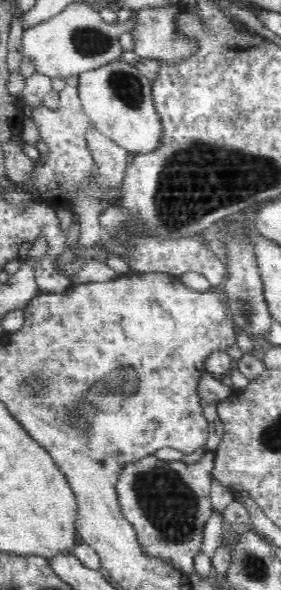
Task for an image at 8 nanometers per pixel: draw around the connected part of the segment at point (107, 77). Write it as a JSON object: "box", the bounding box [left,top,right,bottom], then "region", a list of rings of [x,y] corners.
{"box":[77,60,165,155],"region":[[[122,60],[99,67],[97,70],[86,71],[85,74],[79,75],[77,93],[91,124],[114,144],[134,155],[153,154],[162,149],[165,128],[161,127],[161,117],[153,101],[153,83],[141,75],[136,66]]]}

